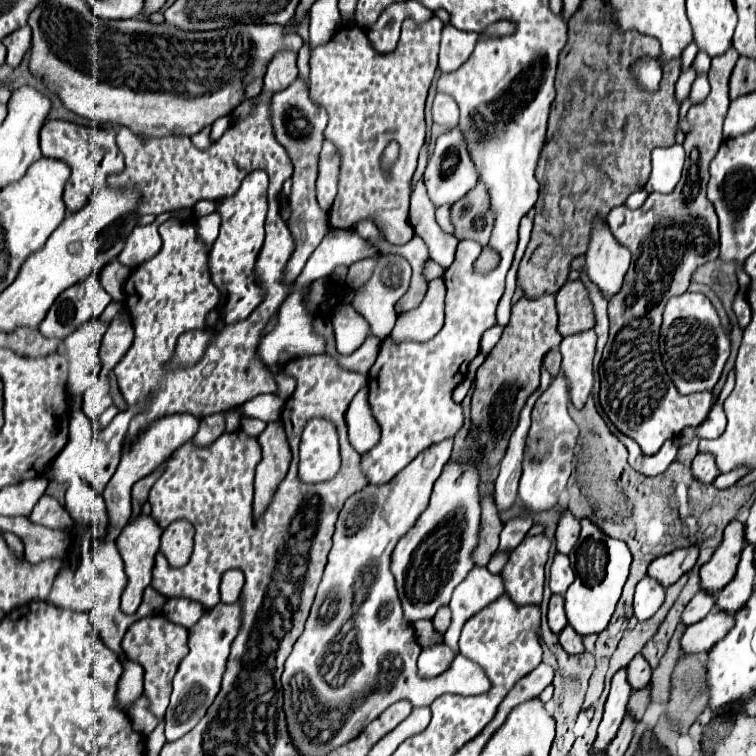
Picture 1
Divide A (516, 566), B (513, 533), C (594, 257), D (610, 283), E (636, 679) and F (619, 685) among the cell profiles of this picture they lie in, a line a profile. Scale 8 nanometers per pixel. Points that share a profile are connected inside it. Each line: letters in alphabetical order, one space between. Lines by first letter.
A
B
C D
E
F

